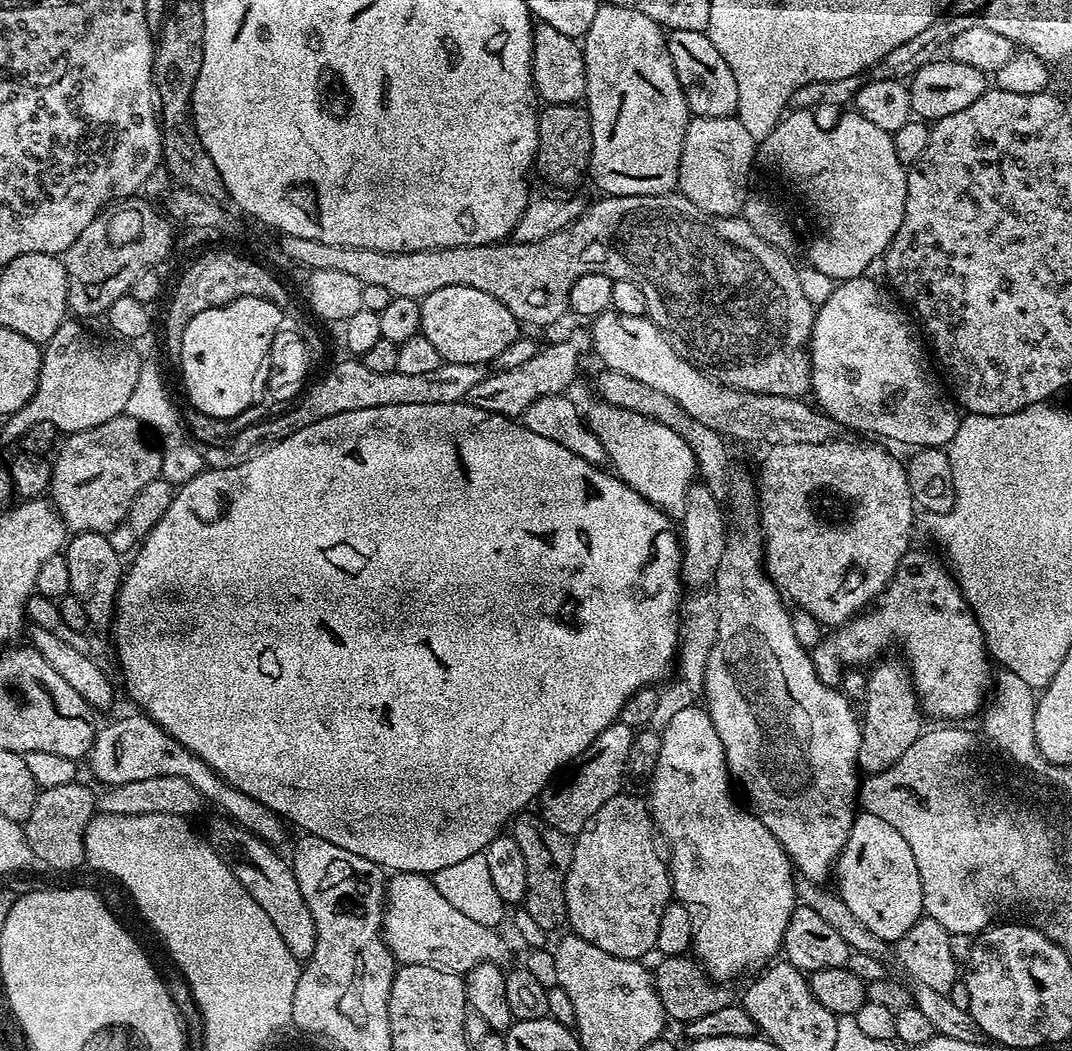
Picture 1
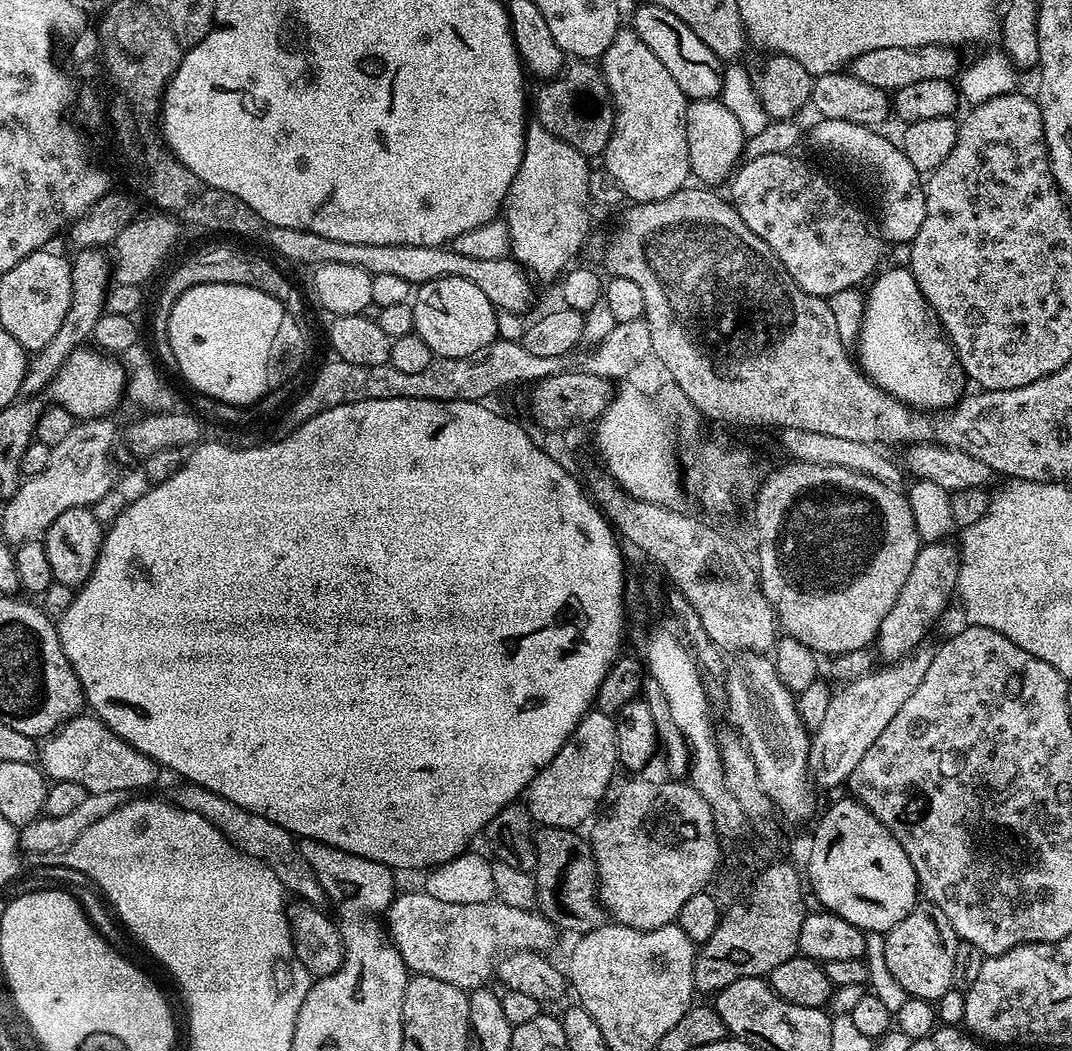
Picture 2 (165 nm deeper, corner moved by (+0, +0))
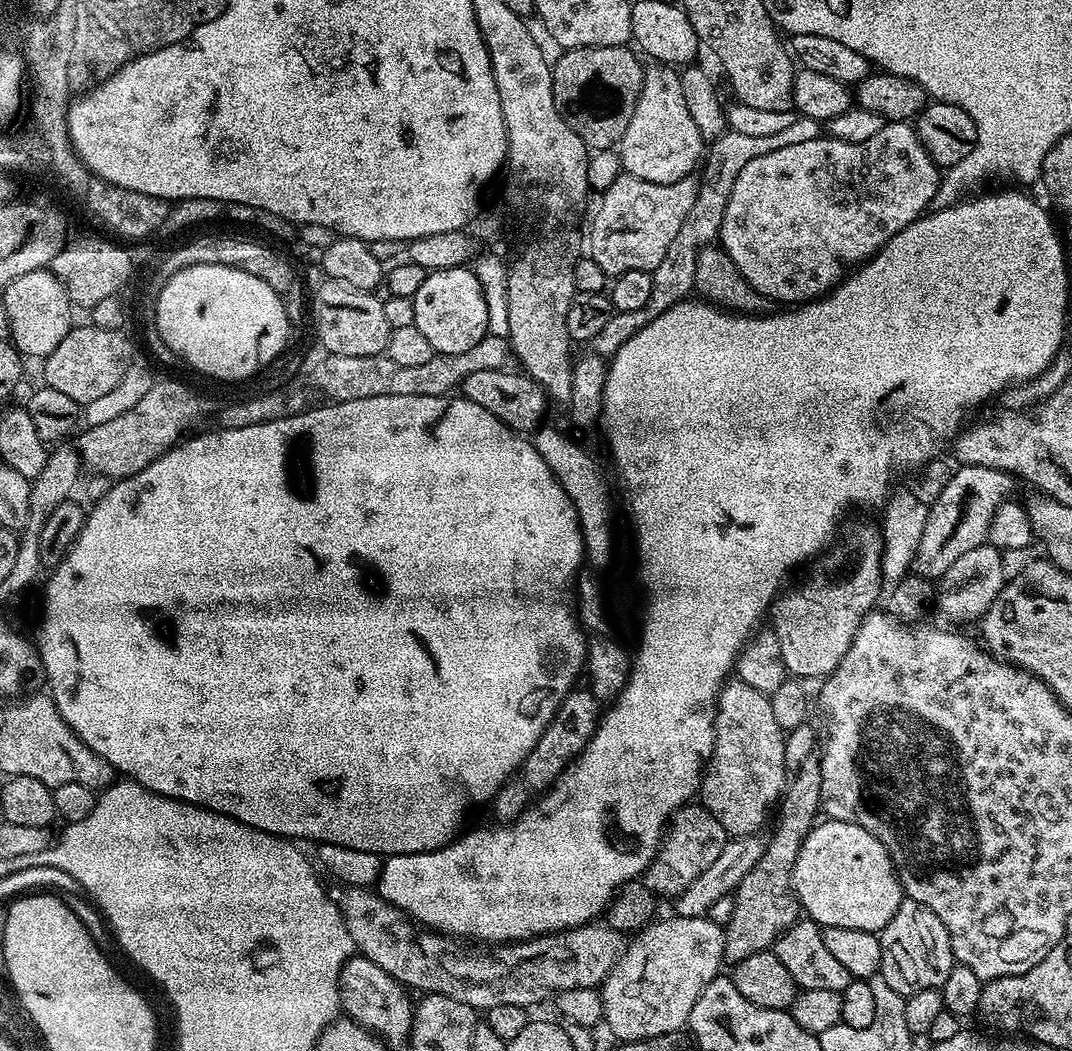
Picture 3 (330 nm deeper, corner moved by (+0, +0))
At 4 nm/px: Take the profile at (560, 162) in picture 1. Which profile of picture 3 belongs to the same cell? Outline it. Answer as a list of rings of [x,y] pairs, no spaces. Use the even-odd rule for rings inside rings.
[[[628,46],[570,48],[559,54],[552,64],[554,106],[558,114],[562,114],[566,126],[582,138],[588,149],[615,149],[622,134],[626,134],[626,126],[630,126],[642,90],[645,65],[640,64],[641,57]]]

